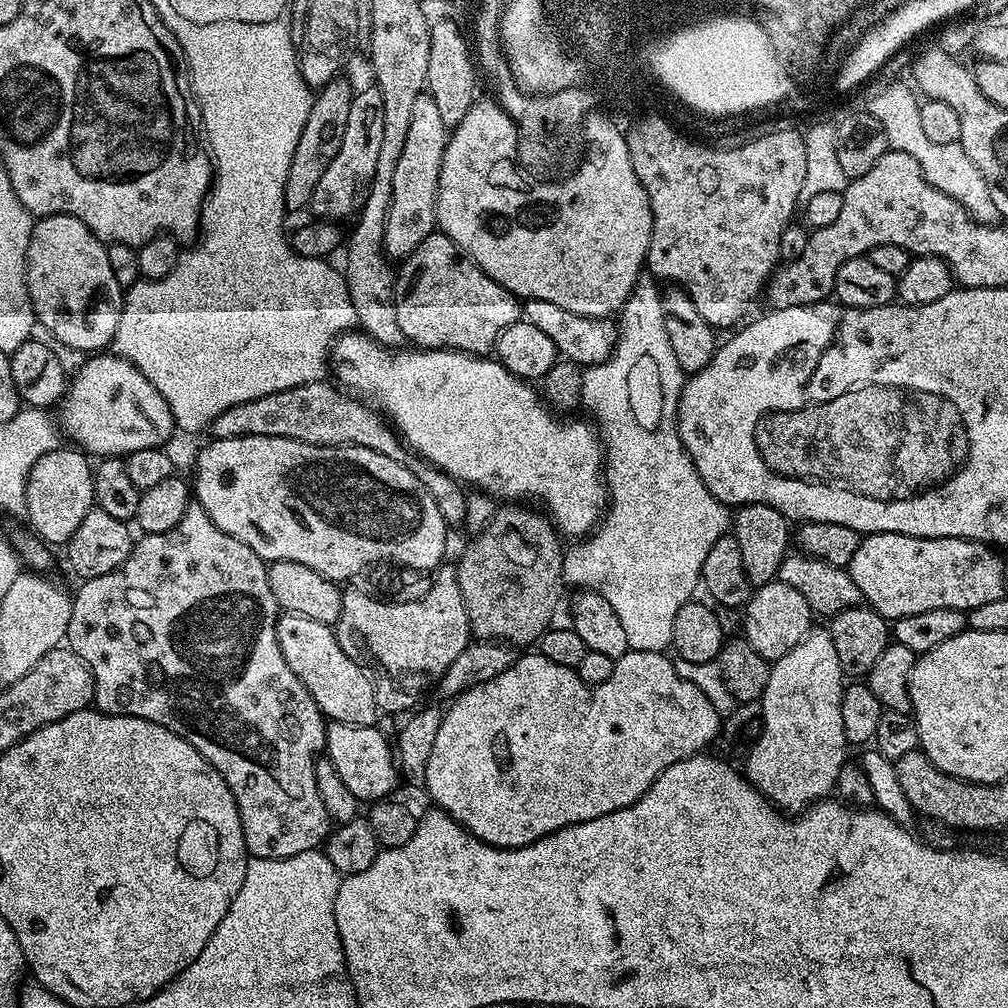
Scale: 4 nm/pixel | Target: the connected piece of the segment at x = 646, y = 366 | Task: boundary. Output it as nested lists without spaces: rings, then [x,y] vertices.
[[[641,274],[636,279],[632,294],[618,316],[616,349],[612,351],[612,356],[606,362],[583,369],[584,377],[582,378],[580,402],[583,411],[589,412],[587,415],[594,421],[604,445],[606,453],[604,478],[608,486],[609,497],[607,509],[591,535],[573,543],[576,545],[572,549],[569,547],[564,554],[565,581],[569,585],[577,584],[577,589],[591,590],[602,594],[602,598],[606,598],[606,602],[610,602],[610,606],[614,606],[614,614],[618,614],[618,622],[622,622],[622,626],[626,630],[628,647],[633,652],[664,652],[671,645],[674,634],[674,618],[678,618],[678,610],[682,610],[682,606],[693,599],[692,591],[698,588],[701,583],[702,562],[706,562],[706,554],[710,554],[710,546],[714,546],[714,542],[718,542],[718,538],[726,535],[730,528],[729,509],[721,500],[714,498],[714,494],[710,494],[706,482],[702,482],[702,478],[694,466],[692,455],[684,449],[684,443],[678,434],[676,415],[680,405],[680,395],[686,383],[686,374],[682,370],[682,366],[678,366],[678,357],[674,355],[674,350],[670,346],[670,338],[666,334],[666,318],[662,314],[662,288],[659,286],[661,287],[657,277],[651,274]]]

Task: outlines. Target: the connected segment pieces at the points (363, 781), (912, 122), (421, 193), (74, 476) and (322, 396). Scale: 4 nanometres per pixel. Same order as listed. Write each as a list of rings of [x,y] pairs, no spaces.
[[[332,722],[327,725],[324,733],[326,757],[333,763],[339,777],[342,778],[343,785],[345,785],[360,802],[365,802],[365,800],[368,800],[367,802],[379,802],[391,797],[393,793],[395,793],[392,791],[396,788],[398,765],[394,755],[394,748],[390,740],[387,740],[378,729],[379,727],[376,726],[367,728],[366,726],[350,726],[349,724],[337,724]]]
[[[896,82],[891,83],[890,86],[893,92],[887,92],[880,100],[875,100],[871,113],[881,122],[886,132],[889,149],[910,154],[910,158],[914,158],[914,162],[922,166],[922,172],[926,174],[930,186],[942,190],[942,194],[950,194],[950,198],[958,201],[981,224],[995,225],[1001,219],[1000,211],[994,206],[994,198],[990,198],[990,185],[986,182],[982,170],[978,170],[978,166],[970,162],[970,154],[966,154],[966,150],[958,142],[943,144],[931,140],[922,131],[921,101],[916,100],[917,93],[911,87],[903,88]]]
[[[427,94],[416,98],[411,111],[406,144],[394,171],[393,198],[386,222],[384,244],[384,250],[389,257],[403,258],[410,255],[437,227],[436,199],[440,185],[442,158],[448,145],[449,135],[450,130],[442,122],[442,114],[434,98]]]
[[[61,446],[44,454],[30,470],[26,482],[26,517],[32,523],[31,531],[48,546],[67,545],[96,503],[93,465],[88,465],[89,457],[83,451],[72,448]]]
[[[332,382],[298,386],[278,394],[266,394],[266,398],[254,402],[230,406],[210,425],[210,432],[217,440],[235,436],[290,438],[323,448],[365,448],[401,462],[410,456],[396,429],[373,405],[341,390]]]

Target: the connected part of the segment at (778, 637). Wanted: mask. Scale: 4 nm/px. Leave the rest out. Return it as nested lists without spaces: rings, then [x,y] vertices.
[[[778,578],[771,584],[755,589],[748,597],[742,613],[743,639],[748,640],[750,646],[754,646],[754,650],[758,650],[758,654],[762,654],[762,658],[769,662],[775,662],[782,658],[782,654],[794,650],[794,646],[798,646],[798,642],[802,642],[805,634],[814,627],[814,613],[806,598],[802,598],[794,586],[786,586]]]

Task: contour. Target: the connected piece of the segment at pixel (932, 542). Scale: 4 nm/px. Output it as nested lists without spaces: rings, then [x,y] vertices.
[[[870,532],[861,539],[858,550],[854,550],[854,558],[850,558],[846,570],[854,586],[858,586],[863,603],[885,620],[895,622],[914,614],[926,614],[926,610],[971,610],[1002,598],[1006,588],[1004,564],[999,555],[995,547],[961,536],[926,538]]]

